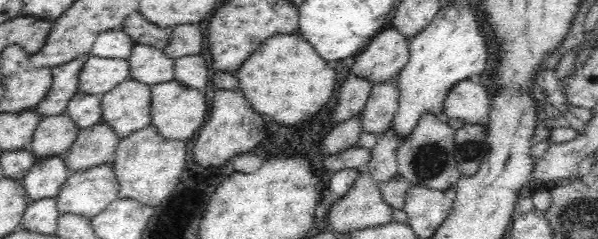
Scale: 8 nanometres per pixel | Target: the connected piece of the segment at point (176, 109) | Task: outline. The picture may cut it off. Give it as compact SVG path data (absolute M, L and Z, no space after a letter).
M174 78L162 81L150 88L150 110L152 111L152 125L158 127L162 137L170 140L188 140L206 122L208 116L208 102L206 101L205 87L192 88L180 83Z

